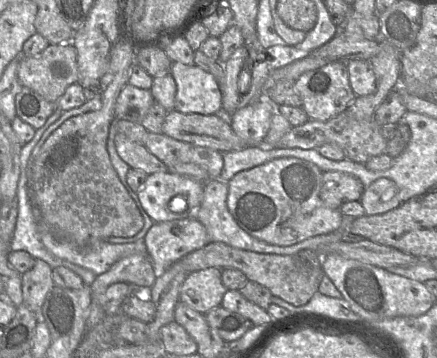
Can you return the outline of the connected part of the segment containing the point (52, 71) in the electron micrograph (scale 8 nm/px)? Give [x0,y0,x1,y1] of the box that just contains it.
[17,43,78,103]

